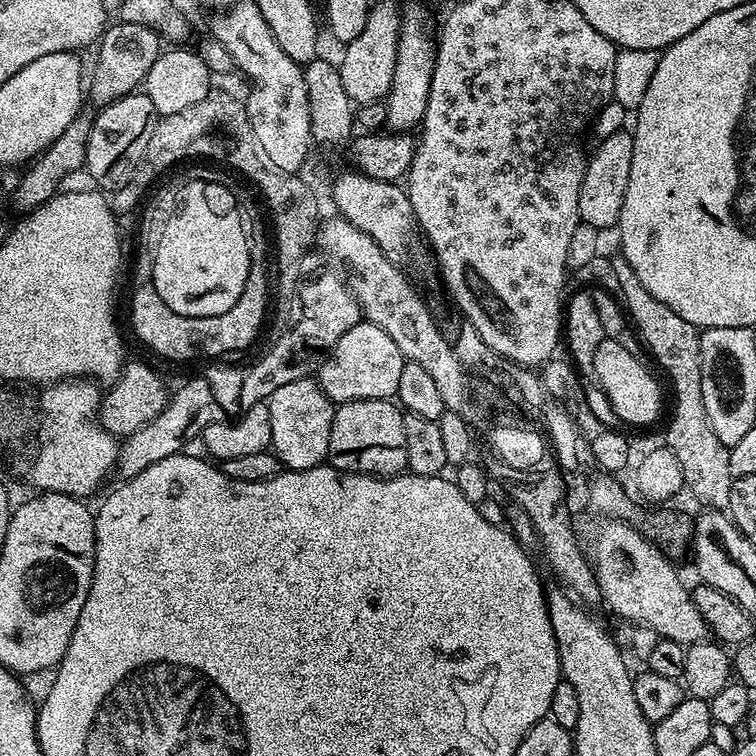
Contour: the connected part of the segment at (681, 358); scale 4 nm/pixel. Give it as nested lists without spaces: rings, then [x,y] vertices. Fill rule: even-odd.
[[[613,255],[611,261],[614,275],[618,277],[618,296],[629,321],[640,337],[641,344],[664,367],[672,383],[672,396],[676,399],[676,405],[672,408],[672,421],[668,424],[666,447],[674,454],[674,458],[678,458],[684,488],[692,491],[704,503],[705,509],[727,509],[733,481],[730,454],[728,447],[718,442],[718,434],[714,434],[714,426],[710,426],[710,418],[706,418],[706,402],[702,402],[701,329],[686,322],[682,314],[674,314],[666,302],[658,302],[658,298],[654,298],[654,294],[650,294],[650,290],[638,282],[638,274],[634,274],[630,262],[626,262],[623,255]]]

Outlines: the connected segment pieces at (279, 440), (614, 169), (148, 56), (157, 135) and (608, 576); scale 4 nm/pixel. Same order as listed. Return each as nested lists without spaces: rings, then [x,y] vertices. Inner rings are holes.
[[[301,378],[278,386],[266,401],[270,410],[271,451],[276,453],[287,471],[310,470],[325,463],[330,446],[330,426],[336,413],[327,394],[321,390],[319,379]]]
[[[621,130],[609,137],[601,139],[596,145],[597,148],[591,149],[584,165],[584,177],[582,178],[582,190],[578,190],[578,214],[582,224],[589,224],[601,230],[607,228],[615,229],[620,222],[622,214],[622,202],[626,198],[626,186],[630,182],[630,162],[634,158],[633,133],[628,130]]]
[[[116,22],[105,28],[96,50],[96,65],[90,68],[86,96],[96,106],[103,106],[113,104],[123,96],[132,95],[143,85],[146,74],[150,74],[150,66],[154,66],[154,62],[160,57],[162,39],[159,33],[146,25]]]
[[[213,91],[206,98],[202,98],[202,102],[194,102],[194,106],[187,110],[178,110],[178,114],[157,119],[152,127],[152,140],[144,150],[144,157],[138,162],[132,183],[111,197],[113,213],[130,211],[136,204],[136,188],[142,187],[144,180],[158,175],[163,168],[168,168],[187,156],[209,156],[212,160],[225,160],[230,167],[237,168],[244,176],[249,176],[257,189],[264,184],[264,172],[268,172],[268,176],[282,175],[270,162],[270,158],[266,158],[266,150],[258,146],[254,130],[248,121],[247,107],[224,92]]]
[[[604,520],[601,525],[592,536],[592,545],[587,545],[586,555],[600,587],[603,607],[608,607],[614,615],[624,620],[633,620],[633,625],[654,630],[657,637],[665,640],[673,640],[685,646],[705,643],[710,636],[706,622],[702,614],[698,614],[698,606],[694,606],[689,585],[680,581],[675,566],[663,556],[665,553],[645,533],[644,537],[639,527],[623,520]]]

